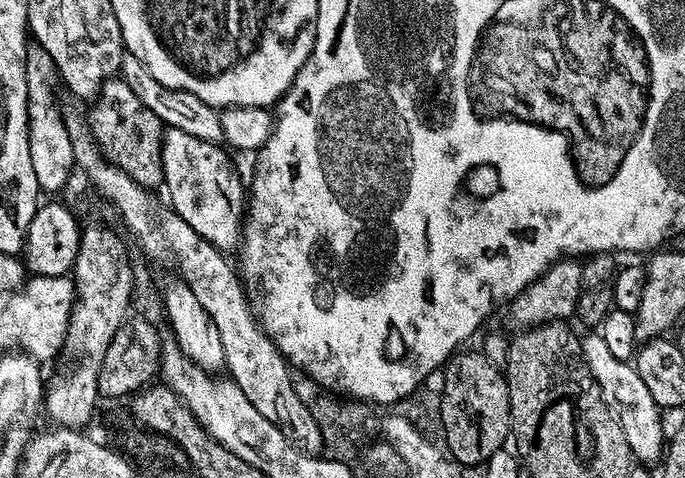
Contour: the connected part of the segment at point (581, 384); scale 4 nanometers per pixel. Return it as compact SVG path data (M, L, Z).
M564 322L539 324L537 328L517 331L509 339L509 356L502 369L508 382L510 416L516 419L510 429L511 439L524 448L534 435L542 410L554 402L577 398L583 392L593 391L592 375L580 349L580 336L568 329Z

